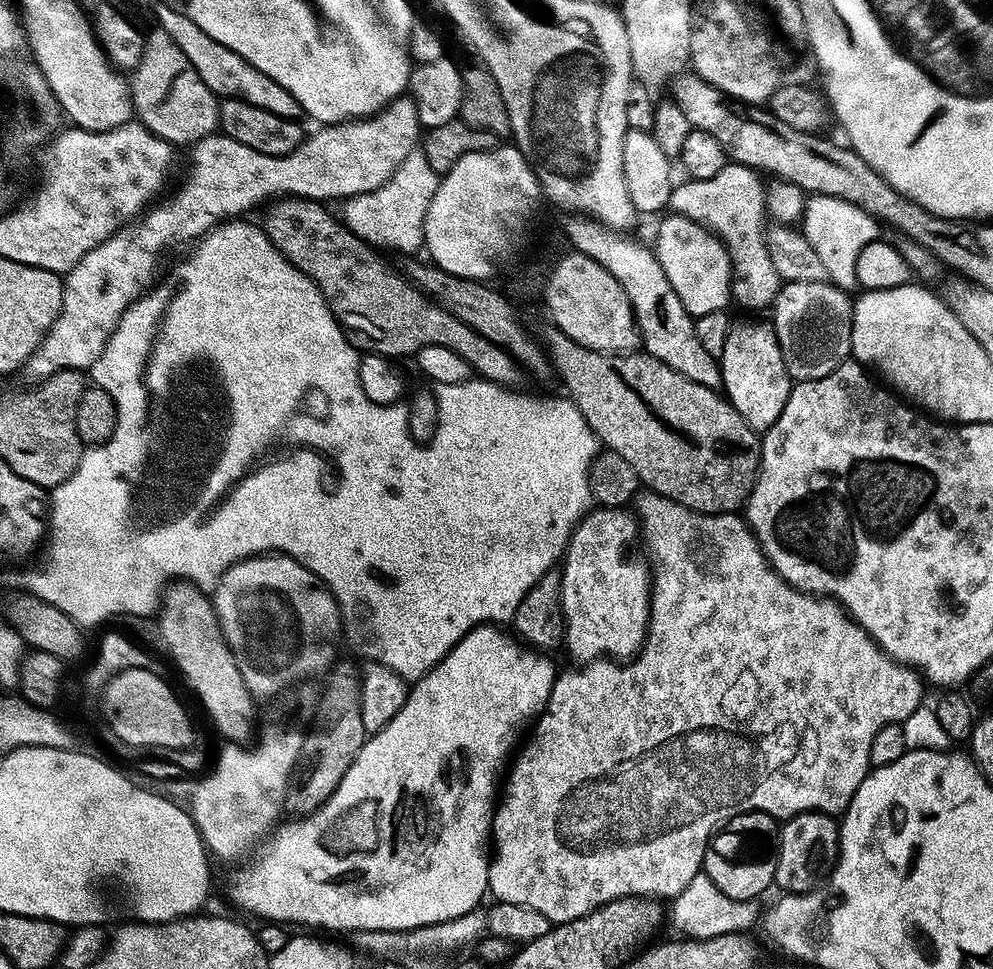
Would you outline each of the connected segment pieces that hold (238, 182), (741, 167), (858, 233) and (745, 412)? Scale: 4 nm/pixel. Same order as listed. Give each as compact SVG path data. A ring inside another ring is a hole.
M408 94L393 100L373 116L346 120L342 124L320 126L315 130L317 132L313 136L312 133L305 135L304 141L285 156L258 154L258 150L250 150L250 146L242 146L242 142L234 142L234 138L223 134L207 136L191 145L189 152L192 153L188 156L188 181L169 200L162 201L157 208L149 207L139 218L133 219L110 238L94 246L94 250L87 252L63 277L64 293L60 313L36 353L28 359L27 371L40 376L36 378L47 378L62 370L91 369L126 310L157 283L161 275L160 267L163 266L171 248L176 248L179 244L191 245L207 236L225 218L243 217L248 214L244 212L250 211L255 204L263 205L273 198L301 196L303 200L343 202L349 196L361 196L378 190L378 186L385 184L394 174L394 170L398 170L398 166L406 162L409 154L417 151L422 140L416 104Z
M744 164L724 165L714 178L685 179L685 184L673 187L668 208L675 215L685 216L713 232L724 244L732 260L732 300L744 308L771 309L780 292L781 279L774 262L770 262L766 243L766 209L764 207L765 181Z
M809 195L804 201L802 231L814 254L822 258L822 266L826 266L828 280L838 288L852 290L857 287L858 254L871 249L881 239L882 228L873 216L842 198Z
M765 321L733 323L728 330L723 354L718 359L722 388L728 402L757 432L771 428L781 416L794 383L786 370L775 329Z

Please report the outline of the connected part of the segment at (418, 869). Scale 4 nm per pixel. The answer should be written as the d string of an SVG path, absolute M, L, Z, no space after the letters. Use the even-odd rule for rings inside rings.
M491 624L471 628L454 645L450 654L442 658L442 662L434 665L421 680L415 681L409 687L402 710L394 714L391 722L365 739L362 750L358 750L350 770L346 770L342 782L334 790L332 797L316 812L310 812L303 818L292 818L289 824L277 823L271 829L270 835L255 853L257 856L245 868L238 869L236 877L232 880L232 900L242 911L253 912L254 915L261 916L261 921L275 922L278 925L309 924L312 928L329 928L332 932L357 934L368 931L411 933L413 930L428 930L433 925L456 920L477 907L476 903L488 892L490 833L492 813L498 800L498 785L521 739L520 731L524 727L527 729L548 705L558 675L558 668L552 665L552 660L548 657L551 655L525 646L511 631L508 631L509 633L504 631L508 630Z

